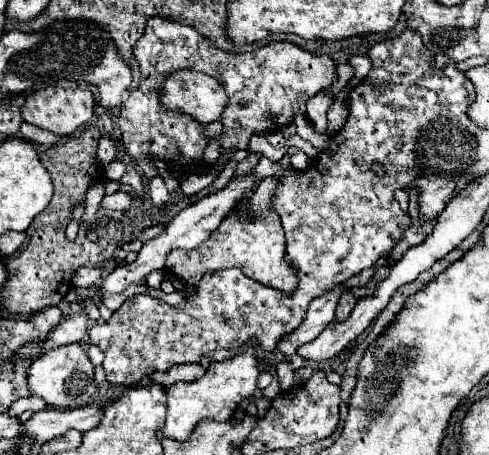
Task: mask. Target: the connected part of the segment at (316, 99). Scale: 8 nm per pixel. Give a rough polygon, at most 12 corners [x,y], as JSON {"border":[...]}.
{"border":[[320,91],[306,101],[306,117],[318,133],[336,99]]}

